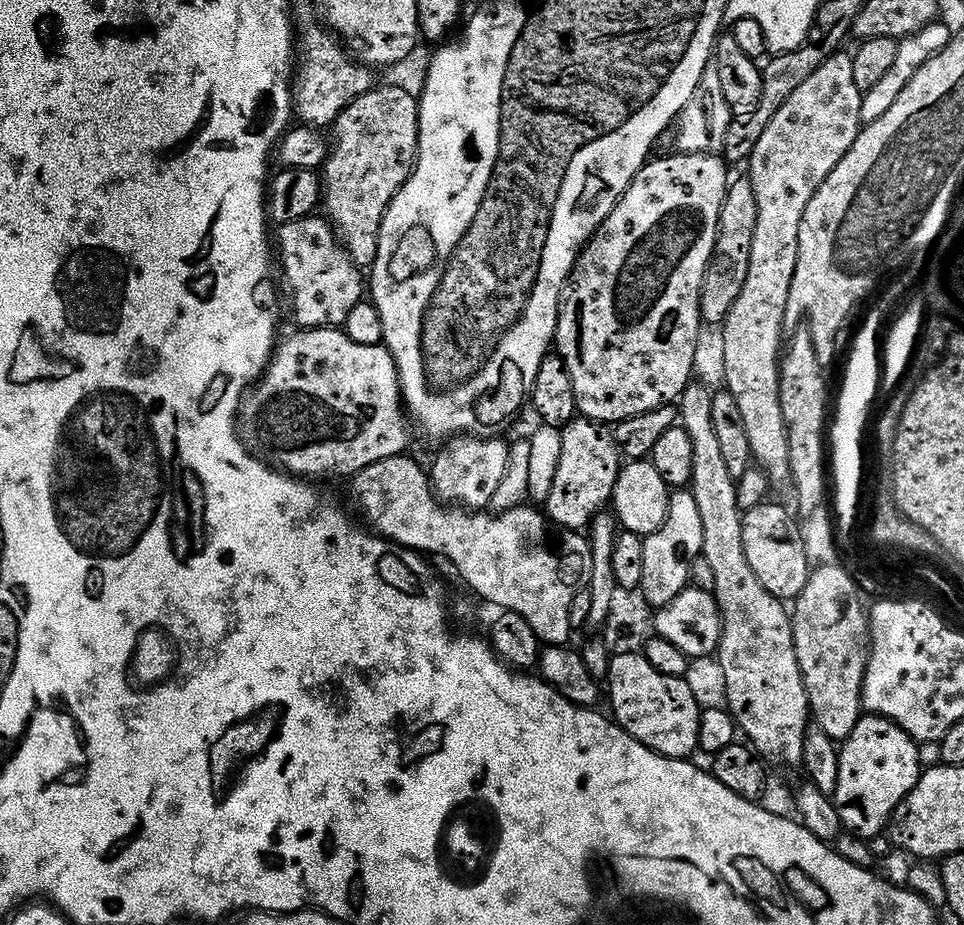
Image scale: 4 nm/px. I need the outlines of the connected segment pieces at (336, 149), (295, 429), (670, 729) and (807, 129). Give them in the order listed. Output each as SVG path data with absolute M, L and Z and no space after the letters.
M380 86L373 87L372 91L362 94L362 98L355 100L352 105L343 112L335 122L334 133L336 132L336 140L334 136L334 143L330 148L330 155L328 161L325 162L322 169L323 181L323 197L322 204L325 208L328 207L326 213L327 219L330 221L333 228L336 229L336 235L340 237L341 241L346 245L348 254L356 264L356 267L361 270L371 269L376 262L376 255L378 254L378 242L380 241L380 227L384 221L386 210L390 206L390 202L400 193L400 188L407 180L412 178L412 170L416 167L416 154L420 151L420 105L415 95L411 96L404 88L380 88Z
M310 328L293 331L289 340L281 339L278 347L273 351L272 361L263 376L256 381L254 387L244 397L240 405L238 417L238 432L248 451L259 459L267 462L271 467L297 478L312 478L308 476L345 476L351 478L357 472L366 470L366 466L374 466L374 462L382 462L386 458L405 455L408 449L408 424L406 405L400 390L400 371L396 369L396 359L388 353L387 347L381 345L359 345L348 337L340 328Z
M639 651L632 653L624 653L621 656L613 655L611 657L612 665L608 668L608 688L612 691L612 712L615 723L619 724L621 728L624 728L629 734L631 734L638 742L642 742L647 748L653 748L658 754L663 756L669 756L672 760L688 760L691 757L691 752L696 752L700 747L699 734L700 734L700 718L702 709L698 701L695 700L695 696L690 686L684 678L678 676L667 676L662 674L654 666L650 664L644 654Z
M841 50L836 55L831 56L819 70L814 74L810 74L810 78L806 78L806 82L802 82L802 86L798 86L798 90L794 90L794 94L790 94L790 98L786 98L786 102L782 102L778 114L774 114L774 118L770 118L762 138L758 138L758 146L754 146L750 161L750 167L752 167L750 179L753 184L754 196L757 198L758 220L754 229L753 245L750 249L749 274L746 275L745 286L742 287L738 300L734 302L728 317L722 323L722 330L724 330L724 368L726 371L732 372L732 380L736 383L736 385L731 385L730 390L734 394L734 398L738 398L738 406L742 409L742 422L746 422L746 426L750 426L750 430L764 430L764 434L770 434L770 442L774 442L774 448L772 448L772 458L768 454L768 464L776 466L774 468L776 470L774 478L778 480L785 479L789 475L788 438L782 438L782 428L780 428L780 423L784 420L782 402L780 401L780 366L782 363L782 344L780 348L780 339L784 336L784 324L786 325L788 320L790 286L794 282L794 270L798 266L798 230L801 229L806 206L810 205L810 200L814 198L815 192L826 182L827 176L838 166L843 156L854 146L854 142L860 137L860 129L862 127L860 115L862 114L864 98L858 90L858 82L854 82L854 62L852 61L852 56L846 53L847 51Z

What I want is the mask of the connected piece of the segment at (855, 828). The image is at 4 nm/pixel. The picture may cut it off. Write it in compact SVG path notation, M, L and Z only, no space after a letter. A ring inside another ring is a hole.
M864 714L843 741L842 748L842 760L846 766L841 766L838 770L834 788L840 822L851 835L871 838L875 832L880 832L887 826L888 815L903 800L905 803L916 789L918 744L885 716Z

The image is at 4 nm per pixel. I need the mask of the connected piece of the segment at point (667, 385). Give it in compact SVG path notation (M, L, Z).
M686 152L675 155L664 156L661 160L649 159L626 190L626 194L622 194L618 206L614 206L606 222L602 222L600 229L594 233L588 245L580 253L576 266L568 277L568 287L564 289L554 348L557 353L563 355L564 364L568 367L568 373L574 382L577 413L581 417L595 420L605 426L616 426L620 421L634 418L636 415L675 405L693 379L692 367L696 364L696 347L700 344L700 326L702 327L700 296L703 293L704 275L707 273L719 237L719 218L730 185L730 177L728 178L730 168L716 154Z

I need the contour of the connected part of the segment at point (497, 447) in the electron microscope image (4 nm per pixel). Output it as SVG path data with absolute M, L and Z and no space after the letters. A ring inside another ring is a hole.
M460 438L455 441L456 453L452 464L446 457L440 456L430 464L430 479L433 489L445 505L461 510L484 510L491 505L498 485L506 474L504 450L508 446L503 439L484 440L480 438Z

